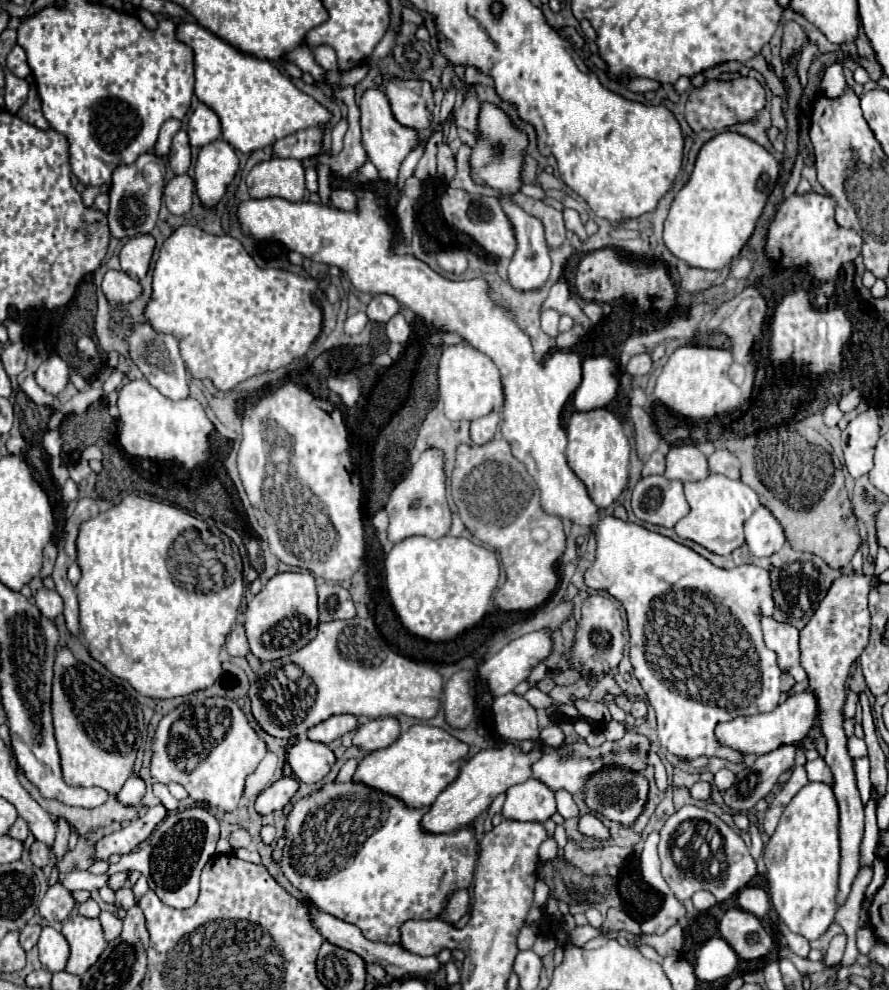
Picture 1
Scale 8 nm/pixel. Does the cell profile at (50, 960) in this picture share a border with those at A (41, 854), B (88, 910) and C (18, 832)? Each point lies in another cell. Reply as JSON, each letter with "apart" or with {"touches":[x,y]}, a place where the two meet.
{"A":"apart","B":"apart","C":"apart"}

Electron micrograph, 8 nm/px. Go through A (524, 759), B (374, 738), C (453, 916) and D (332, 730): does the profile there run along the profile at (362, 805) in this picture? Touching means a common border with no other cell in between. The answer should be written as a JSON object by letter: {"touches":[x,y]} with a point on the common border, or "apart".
{"A":{"touches":[438,833]},"B":"apart","C":{"touches":[450,897]},"D":"apart"}

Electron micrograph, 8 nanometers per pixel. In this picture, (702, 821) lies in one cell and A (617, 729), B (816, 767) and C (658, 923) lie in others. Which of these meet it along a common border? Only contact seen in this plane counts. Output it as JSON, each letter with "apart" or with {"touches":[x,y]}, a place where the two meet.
{"A":"apart","B":"apart","C":{"touches":[678,899]}}

